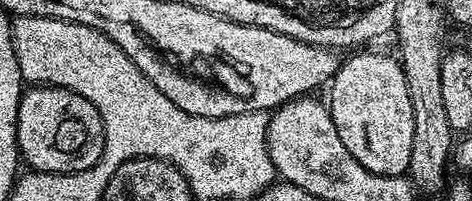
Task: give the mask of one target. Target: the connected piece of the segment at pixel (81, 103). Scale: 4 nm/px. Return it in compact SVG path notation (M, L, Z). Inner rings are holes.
M61 86L28 88L20 99L16 131L20 158L24 162L26 160L34 172L78 173L81 170L89 170L99 161L105 146L105 124L98 115L98 109L76 90Z

